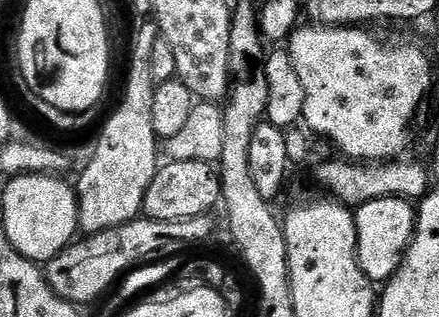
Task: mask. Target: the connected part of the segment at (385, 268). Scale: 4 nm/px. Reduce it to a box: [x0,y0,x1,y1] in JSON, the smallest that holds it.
[355,197,416,283]

